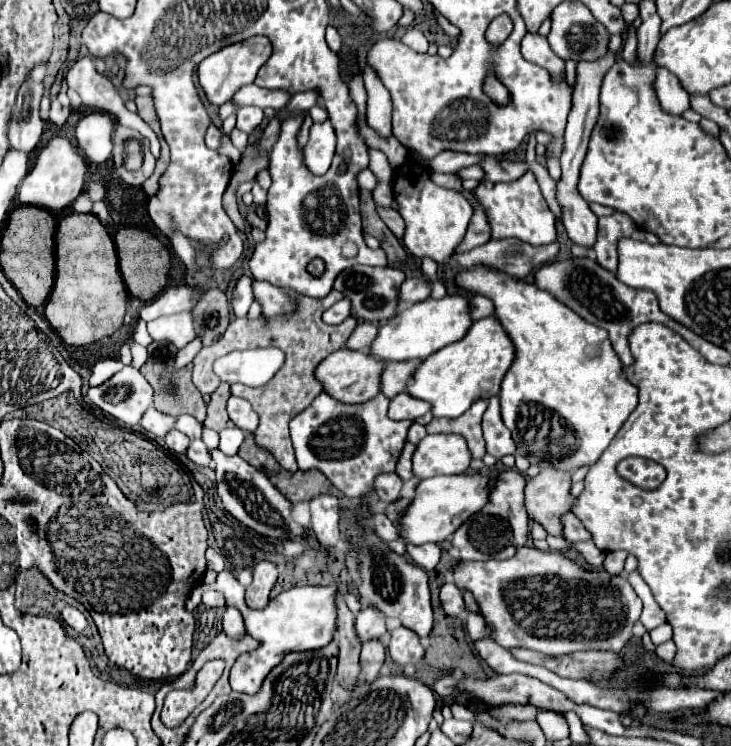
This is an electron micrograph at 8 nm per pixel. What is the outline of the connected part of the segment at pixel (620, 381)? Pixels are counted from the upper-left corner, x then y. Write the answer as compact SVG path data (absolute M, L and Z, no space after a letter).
M463 270L457 284L465 290L487 294L495 302L495 316L517 348L517 358L505 374L499 392L501 416L513 434L517 452L539 468L557 468L563 472L595 464L637 408L637 388L627 380L607 332L579 318L571 308L559 304L557 298L551 298L551 294L539 290L535 284L495 274L495 270Z

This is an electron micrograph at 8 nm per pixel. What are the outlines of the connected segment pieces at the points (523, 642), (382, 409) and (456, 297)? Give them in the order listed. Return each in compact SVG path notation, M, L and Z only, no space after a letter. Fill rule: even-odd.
M523 546L513 558L487 562L459 562L453 582L473 592L481 616L491 624L489 636L503 648L531 648L549 656L571 654L579 650L611 650L621 652L633 636L633 626L641 616L641 602L631 588L627 574L609 574L607 570L585 570L563 552L543 552Z
M321 392L307 410L291 420L291 440L299 468L321 470L349 498L371 494L379 474L395 472L407 442L407 430L413 424L413 420L391 420L387 408L389 398L385 394L377 394L363 404L343 404Z
M447 294L441 300L427 298L413 306L401 310L389 324L379 328L379 336L371 346L371 354L381 360L413 360L413 358L427 358L437 350L445 348L461 340L467 330L471 328L471 304L469 298L461 294Z

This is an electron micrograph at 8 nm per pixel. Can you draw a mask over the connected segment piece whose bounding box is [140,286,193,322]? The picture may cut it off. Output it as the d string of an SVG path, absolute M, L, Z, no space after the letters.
M191 286L169 288L161 296L157 296L157 300L153 300L153 304L149 302L141 308L140 319L149 322L149 320L155 320L159 316L177 314L177 312L191 308L191 304L193 304L193 288Z

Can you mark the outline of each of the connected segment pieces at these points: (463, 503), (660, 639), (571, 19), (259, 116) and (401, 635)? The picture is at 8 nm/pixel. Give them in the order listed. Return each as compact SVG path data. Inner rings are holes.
M455 474L425 478L417 486L417 496L401 518L401 538L405 542L427 544L449 538L471 514L479 512L489 500L491 478L485 474Z
M663 624L663 626L655 628L655 630L651 630L649 634L651 634L653 644L655 644L655 646L659 646L659 644L663 644L664 642L667 642L667 640L672 639L673 630L671 630L671 626L669 626L669 624Z
M563 2L551 14L551 32L547 36L553 52L563 60L573 62L595 62L609 50L609 32L595 20L591 10L583 2ZM589 50L589 52L587 52ZM587 52L587 54L585 54Z
M247 106L247 108L239 108L237 112L237 128L251 134L253 130L257 130L263 124L263 110L255 108L255 106Z
M399 626L399 628L395 628L391 632L389 654L391 654L391 658L393 658L395 664L405 666L405 664L411 664L411 662L417 664L423 658L425 650L419 644L419 636L415 632L411 632L405 626Z

